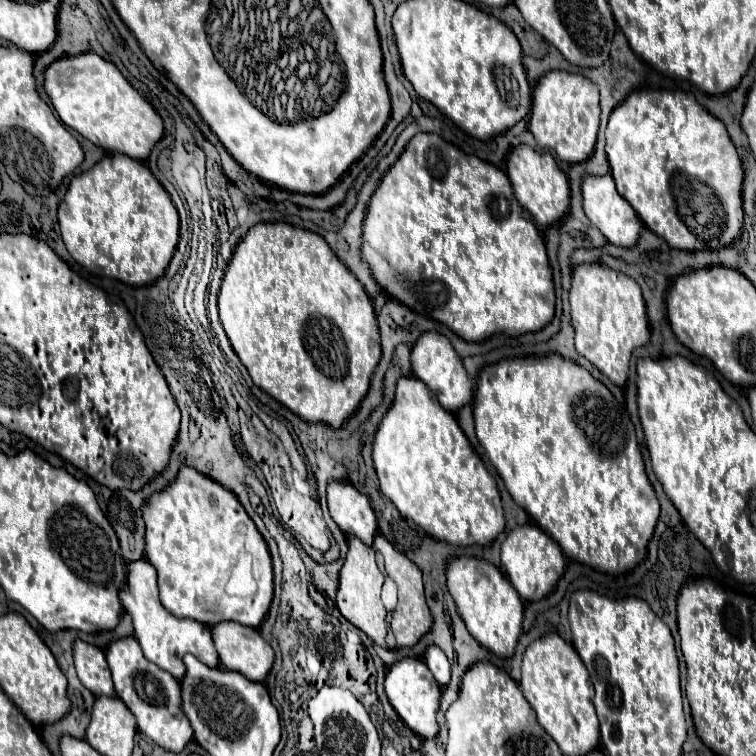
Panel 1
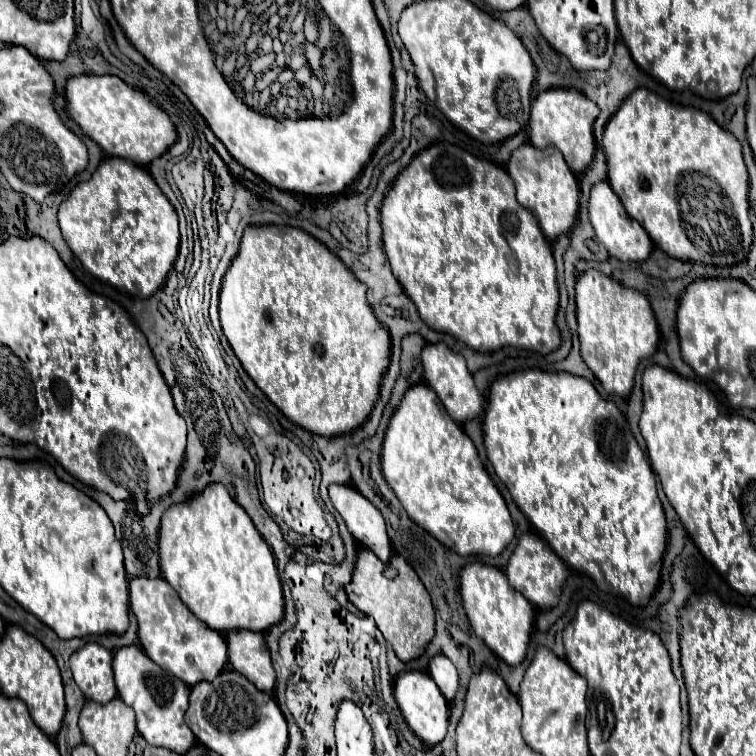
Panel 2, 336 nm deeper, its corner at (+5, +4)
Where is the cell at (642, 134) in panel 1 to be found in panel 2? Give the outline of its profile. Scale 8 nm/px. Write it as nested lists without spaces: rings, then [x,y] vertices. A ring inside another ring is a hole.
[[[637,88],[609,118],[603,132],[603,148],[607,154],[607,180],[613,192],[621,198],[629,216],[641,222],[656,247],[685,262],[715,266],[731,266],[747,258],[753,230],[747,202],[749,182],[741,144],[709,118],[707,112],[667,102],[647,88]]]

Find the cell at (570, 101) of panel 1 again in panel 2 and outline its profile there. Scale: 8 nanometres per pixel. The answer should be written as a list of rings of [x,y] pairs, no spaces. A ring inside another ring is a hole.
[[[549,88],[541,92],[531,104],[529,118],[529,140],[535,148],[555,146],[565,156],[565,162],[575,174],[581,174],[593,160],[595,138],[593,138],[593,122],[599,114],[599,108],[579,90],[575,88]]]

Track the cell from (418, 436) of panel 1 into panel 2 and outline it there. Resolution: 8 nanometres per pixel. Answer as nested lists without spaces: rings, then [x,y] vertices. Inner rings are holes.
[[[417,384],[405,392],[385,432],[381,472],[409,518],[461,556],[497,556],[515,534],[509,508],[483,468],[477,448],[441,406],[437,394]]]

